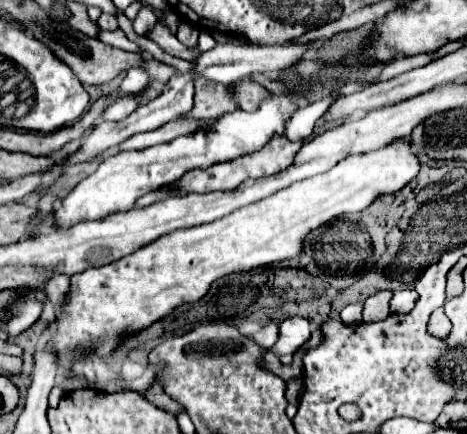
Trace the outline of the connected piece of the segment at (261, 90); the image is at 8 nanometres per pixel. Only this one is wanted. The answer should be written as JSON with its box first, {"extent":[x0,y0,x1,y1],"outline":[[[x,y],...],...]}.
{"extent":[234,79,270,111],"outline":[[[240,79],[234,85],[234,99],[238,101],[240,109],[244,109],[244,111],[256,111],[256,107],[260,105],[260,99],[264,99],[264,95],[270,95],[270,91],[254,81]]]}

